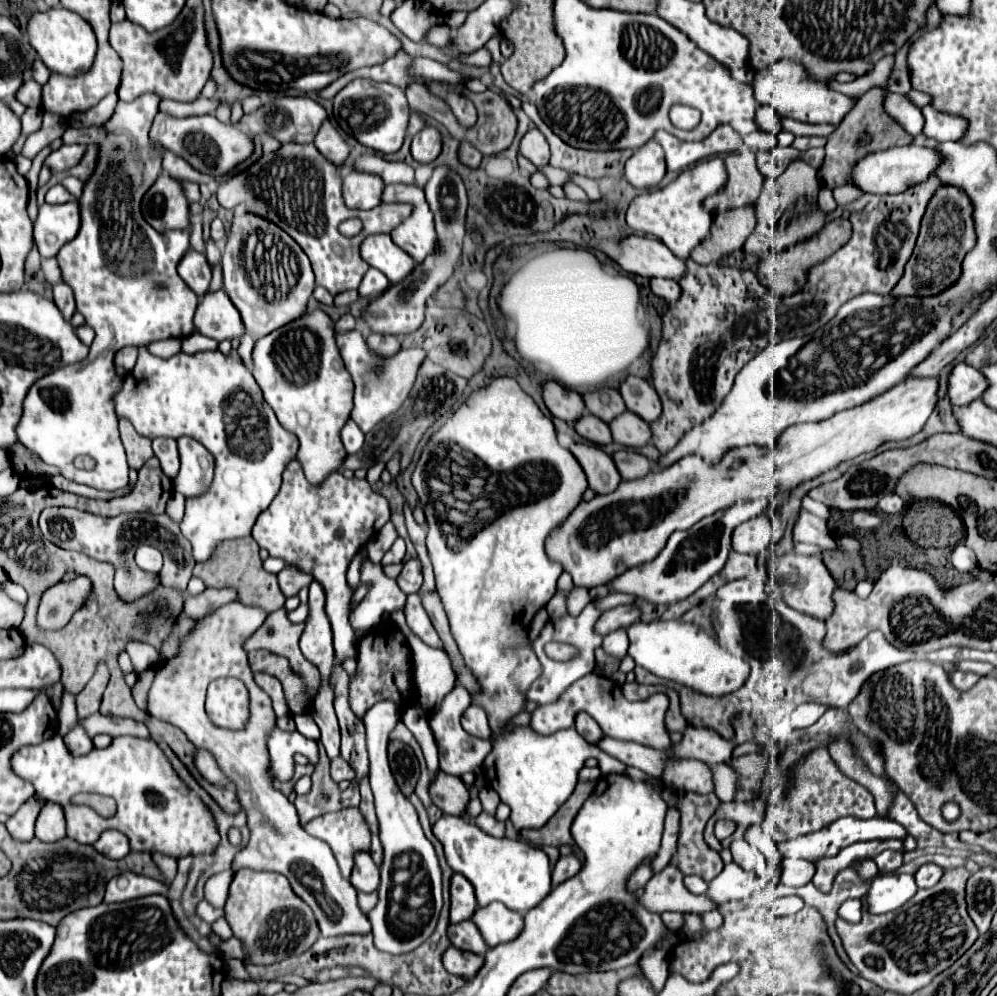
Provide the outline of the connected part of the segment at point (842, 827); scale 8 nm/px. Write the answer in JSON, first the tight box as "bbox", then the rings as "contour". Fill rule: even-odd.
{"bbox":[779,816,907,862],"contour":[[[845,816],[845,818],[835,820],[833,824],[829,824],[823,830],[805,834],[805,836],[795,838],[795,840],[789,840],[789,842],[783,842],[779,848],[781,848],[781,854],[783,856],[795,856],[795,858],[803,858],[803,860],[809,860],[809,862],[817,862],[819,858],[833,858],[833,856],[837,856],[839,850],[843,850],[845,846],[855,844],[859,840],[887,840],[887,838],[905,840],[907,838],[907,830],[901,824],[897,824],[893,820],[887,820],[887,818],[861,820],[861,818]]]}

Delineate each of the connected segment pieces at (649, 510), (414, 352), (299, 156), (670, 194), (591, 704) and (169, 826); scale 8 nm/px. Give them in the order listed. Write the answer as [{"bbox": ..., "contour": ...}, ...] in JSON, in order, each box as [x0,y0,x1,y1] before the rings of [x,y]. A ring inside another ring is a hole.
[{"bbox":[547,376,939,586],"contour":[[[909,376],[861,406],[837,412],[827,420],[789,426],[773,446],[731,448],[715,464],[691,454],[659,472],[651,472],[645,480],[621,482],[617,492],[581,502],[569,520],[549,536],[547,552],[571,574],[575,586],[607,584],[621,572],[653,560],[675,530],[687,530],[737,500],[755,498],[755,486],[765,496],[773,496],[781,484],[799,484],[845,460],[871,452],[883,442],[911,438],[923,430],[935,410],[937,390],[939,378],[935,376]]]},{"bbox":[335,330,427,432],"contour":[[[357,330],[347,334],[335,334],[335,340],[341,358],[345,362],[345,368],[349,370],[355,384],[355,406],[351,410],[351,418],[357,422],[357,426],[363,432],[369,432],[381,420],[399,412],[399,408],[409,398],[415,386],[417,372],[423,360],[427,358],[427,352],[423,348],[409,348],[409,350],[399,350],[393,356],[381,356],[369,348],[365,338]]]},{"bbox":[213,144,413,296],"contour":[[[281,144],[277,152],[263,154],[247,170],[229,178],[213,180],[217,184],[217,200],[223,208],[261,216],[285,230],[307,252],[317,286],[327,288],[331,296],[359,288],[365,272],[369,270],[369,264],[359,256],[361,242],[371,234],[391,232],[413,212],[411,204],[381,204],[381,208],[367,212],[347,208],[341,194],[343,180],[337,166],[317,152],[313,144]],[[347,218],[363,220],[363,230],[355,238],[339,234],[339,224]]]},{"bbox":[627,156,729,260],"contour":[[[721,156],[701,160],[693,168],[679,174],[671,184],[637,196],[629,204],[627,226],[637,234],[649,234],[659,238],[673,254],[687,260],[689,254],[699,244],[703,244],[703,240],[709,238],[709,232],[711,232],[713,214],[703,206],[703,200],[723,190],[723,186],[727,184],[727,178],[729,178],[727,168]]]},{"bbox":[529,672,671,748],"contour":[[[595,672],[577,680],[577,684],[573,684],[573,688],[569,688],[569,692],[565,692],[565,696],[561,696],[561,700],[535,708],[531,714],[529,726],[541,736],[549,736],[549,734],[555,734],[557,730],[571,728],[575,722],[575,716],[579,712],[589,712],[589,716],[601,726],[605,736],[611,736],[617,740],[639,742],[639,744],[645,744],[651,748],[669,748],[669,744],[671,744],[669,732],[665,728],[667,698],[663,694],[651,696],[645,702],[629,702],[623,698],[619,684],[615,684],[607,676],[597,676]]]},{"bbox":[11,736,219,858],"contour":[[[53,736],[37,746],[19,748],[11,758],[11,770],[25,782],[33,784],[39,798],[63,808],[67,836],[81,844],[95,844],[95,840],[107,828],[127,834],[131,840],[131,850],[159,850],[175,858],[189,854],[211,854],[219,842],[219,834],[209,810],[199,796],[181,782],[153,740],[119,736],[113,738],[111,746],[103,750],[93,750],[87,756],[73,756],[63,738]],[[79,792],[115,798],[117,814],[113,818],[101,818],[87,806],[73,806],[69,800]]]}]

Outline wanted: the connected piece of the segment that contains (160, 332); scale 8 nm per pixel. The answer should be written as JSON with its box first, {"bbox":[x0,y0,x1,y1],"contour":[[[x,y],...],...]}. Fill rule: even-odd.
{"bbox":[17,92,199,490],"contour":[[[153,92],[141,94],[133,102],[119,100],[113,116],[107,122],[99,126],[89,126],[89,130],[67,128],[63,134],[63,144],[75,144],[75,142],[97,144],[95,170],[85,182],[83,194],[77,200],[79,214],[81,214],[79,234],[71,242],[67,242],[57,254],[57,260],[63,272],[63,282],[71,284],[75,292],[77,312],[81,312],[85,316],[85,324],[95,330],[95,340],[91,344],[91,352],[85,358],[85,362],[73,364],[73,368],[63,368],[61,372],[51,372],[49,376],[43,376],[39,384],[35,384],[29,390],[29,396],[25,398],[25,404],[23,404],[21,424],[17,426],[17,438],[31,452],[39,454],[45,460],[45,464],[57,466],[65,478],[75,480],[79,484],[87,484],[97,490],[119,490],[119,488],[125,488],[129,482],[127,456],[119,440],[117,418],[115,418],[113,400],[111,400],[113,392],[117,392],[117,386],[121,386],[121,378],[115,374],[113,356],[125,346],[149,346],[151,342],[157,342],[157,340],[187,338],[197,332],[197,326],[193,324],[193,316],[195,316],[199,298],[177,276],[177,264],[191,248],[189,232],[167,230],[159,234],[147,224],[147,220],[143,220],[143,214],[141,214],[141,200],[157,180],[161,172],[161,160],[163,160],[163,146],[151,140],[149,136],[153,118],[159,112],[159,102],[161,98]],[[153,282],[161,282],[163,286],[153,288]],[[77,454],[91,456],[95,460],[95,468],[77,470],[73,466],[73,458]]]}

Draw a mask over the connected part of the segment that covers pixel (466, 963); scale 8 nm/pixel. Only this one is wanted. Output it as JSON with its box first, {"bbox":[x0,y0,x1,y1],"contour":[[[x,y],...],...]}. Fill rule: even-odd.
{"bbox":[445,948,485,980],"contour":[[[449,948],[449,952],[445,952],[445,968],[447,972],[455,974],[455,976],[463,976],[465,980],[471,980],[477,976],[477,972],[483,968],[485,960],[483,956],[477,956],[473,952],[461,952],[457,948]]]}

